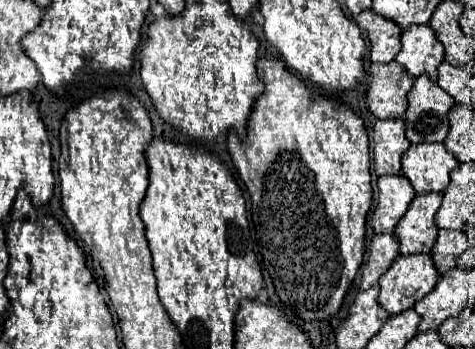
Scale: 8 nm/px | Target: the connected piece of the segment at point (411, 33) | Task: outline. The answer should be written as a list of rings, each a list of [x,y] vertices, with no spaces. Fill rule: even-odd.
[[[429,25],[409,27],[401,33],[401,51],[395,61],[411,75],[419,77],[423,73],[429,75],[431,81],[437,79],[437,67],[443,61],[443,45],[437,41],[433,29]]]

